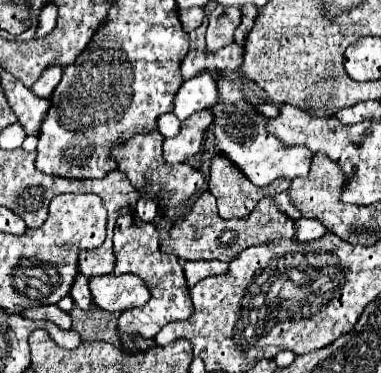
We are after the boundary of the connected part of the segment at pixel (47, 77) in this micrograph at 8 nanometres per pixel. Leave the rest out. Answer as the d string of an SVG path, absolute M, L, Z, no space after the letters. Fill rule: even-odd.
M49 66L49 68L41 74L41 78L33 84L33 88L31 88L33 94L39 96L39 98L49 98L51 92L55 90L55 86L59 84L61 72L63 72L61 66Z

